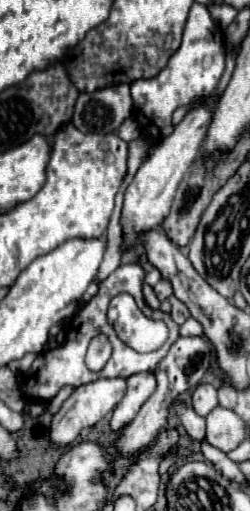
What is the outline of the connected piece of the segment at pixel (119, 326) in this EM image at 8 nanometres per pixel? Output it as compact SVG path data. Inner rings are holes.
M122 293L114 297L109 304L107 316L117 336L138 352L158 349L168 338L164 322L148 320L129 294Z

